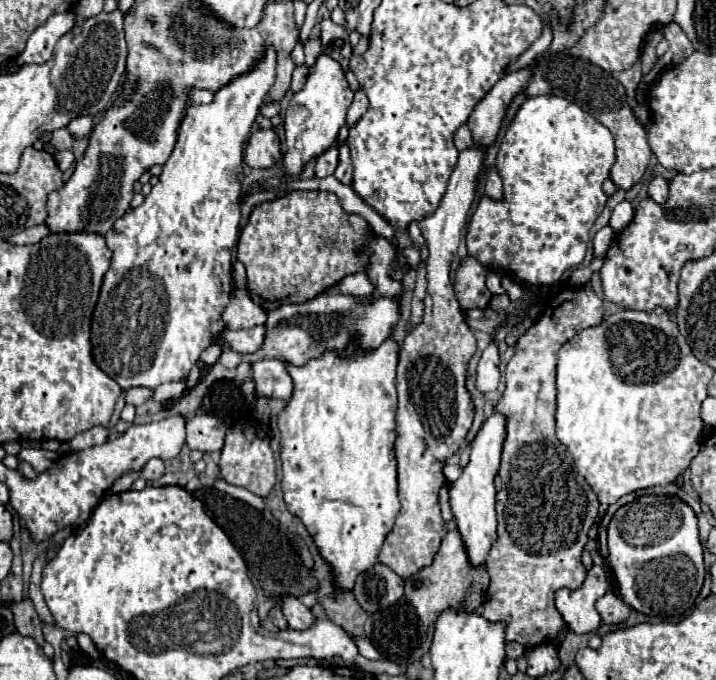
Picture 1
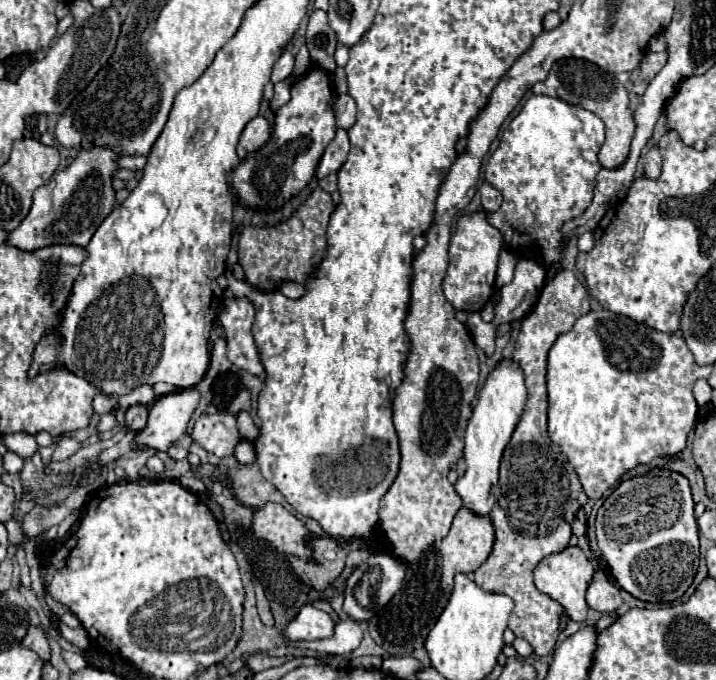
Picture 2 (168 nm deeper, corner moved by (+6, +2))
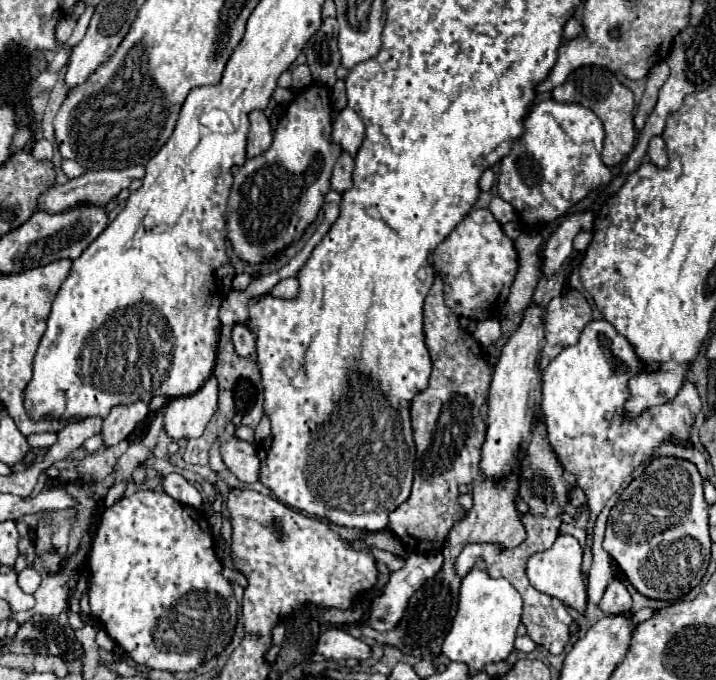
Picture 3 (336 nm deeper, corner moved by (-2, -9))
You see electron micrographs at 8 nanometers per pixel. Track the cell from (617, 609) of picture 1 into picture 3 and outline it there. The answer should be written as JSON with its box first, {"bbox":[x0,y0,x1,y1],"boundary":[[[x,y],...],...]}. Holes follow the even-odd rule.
{"bbox":[600,579,632,615],"boundary":[[[614,579],[608,587],[606,587],[606,593],[600,601],[600,609],[606,613],[606,615],[622,615],[626,611],[630,611],[632,607],[632,597],[628,593],[628,589],[624,587],[622,581]]]}

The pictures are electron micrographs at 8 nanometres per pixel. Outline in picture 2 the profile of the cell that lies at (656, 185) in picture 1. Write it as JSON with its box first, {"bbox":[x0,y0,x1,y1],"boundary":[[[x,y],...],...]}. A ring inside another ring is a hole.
{"bbox":[644,144,662,178],"boundary":[[[652,144],[652,148],[644,156],[644,172],[646,178],[658,178],[662,170],[662,156],[658,152],[658,144]]]}

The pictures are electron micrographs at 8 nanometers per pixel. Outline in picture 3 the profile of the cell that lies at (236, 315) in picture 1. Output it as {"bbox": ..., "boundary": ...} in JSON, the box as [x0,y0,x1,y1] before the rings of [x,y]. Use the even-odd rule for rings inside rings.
{"bbox":[232,323,256,359],"boundary":[[[242,323],[234,325],[232,343],[236,347],[236,353],[244,359],[256,353],[256,333],[248,325],[242,325]]]}

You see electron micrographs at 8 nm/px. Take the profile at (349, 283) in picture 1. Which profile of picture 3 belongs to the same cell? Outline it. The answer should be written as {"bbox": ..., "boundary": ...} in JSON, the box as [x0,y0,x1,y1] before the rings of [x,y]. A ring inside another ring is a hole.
{"bbox":[270,277,298,299],"boundary":[[[296,277],[282,279],[282,281],[270,291],[270,295],[282,297],[282,299],[296,299],[296,297],[298,297],[298,279],[296,279]]]}

